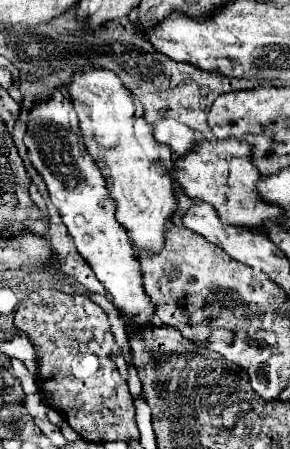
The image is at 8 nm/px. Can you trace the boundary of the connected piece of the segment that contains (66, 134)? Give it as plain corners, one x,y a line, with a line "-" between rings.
54,91
50,99
40,101
28,119
28,133
24,137
30,161
34,169
44,177
50,191
50,199
56,205
68,233
72,235
76,249
88,261
98,281
106,287
112,303
126,319
126,329
150,325
154,307
144,293
140,261
126,235
126,229
116,221
116,203
108,195
104,175
82,145
78,117
70,97
62,91

